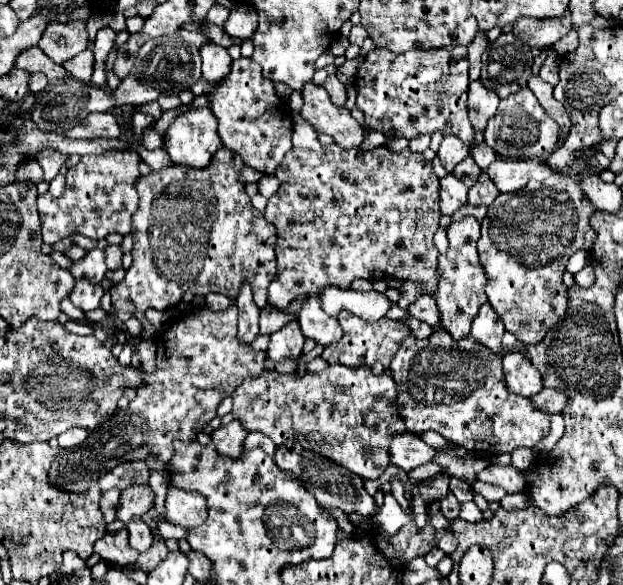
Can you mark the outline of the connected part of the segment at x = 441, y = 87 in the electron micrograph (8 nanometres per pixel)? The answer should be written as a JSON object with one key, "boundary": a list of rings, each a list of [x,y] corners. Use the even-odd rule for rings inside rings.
{"boundary":[[[464,46],[439,48],[439,52],[405,52],[403,56],[395,56],[387,48],[371,50],[357,70],[357,106],[365,112],[365,126],[381,132],[387,132],[391,126],[395,128],[397,138],[415,138],[433,132],[441,132],[443,136],[455,134],[471,144],[475,130],[467,114],[467,68],[467,48]]]}

